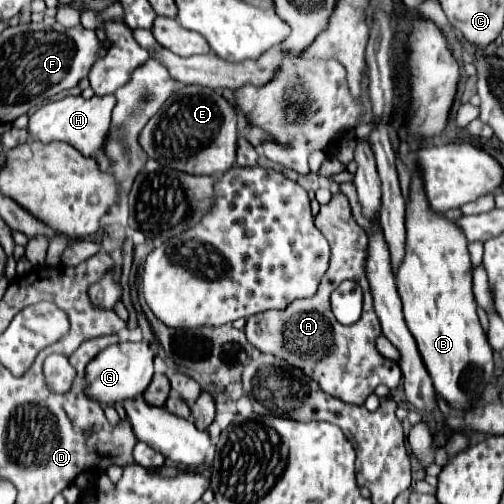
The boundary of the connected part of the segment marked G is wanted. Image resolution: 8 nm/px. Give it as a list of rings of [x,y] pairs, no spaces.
[[[117,342],[105,348],[87,366],[87,394],[103,406],[123,402],[125,398],[139,398],[153,378],[153,350],[147,342]]]

